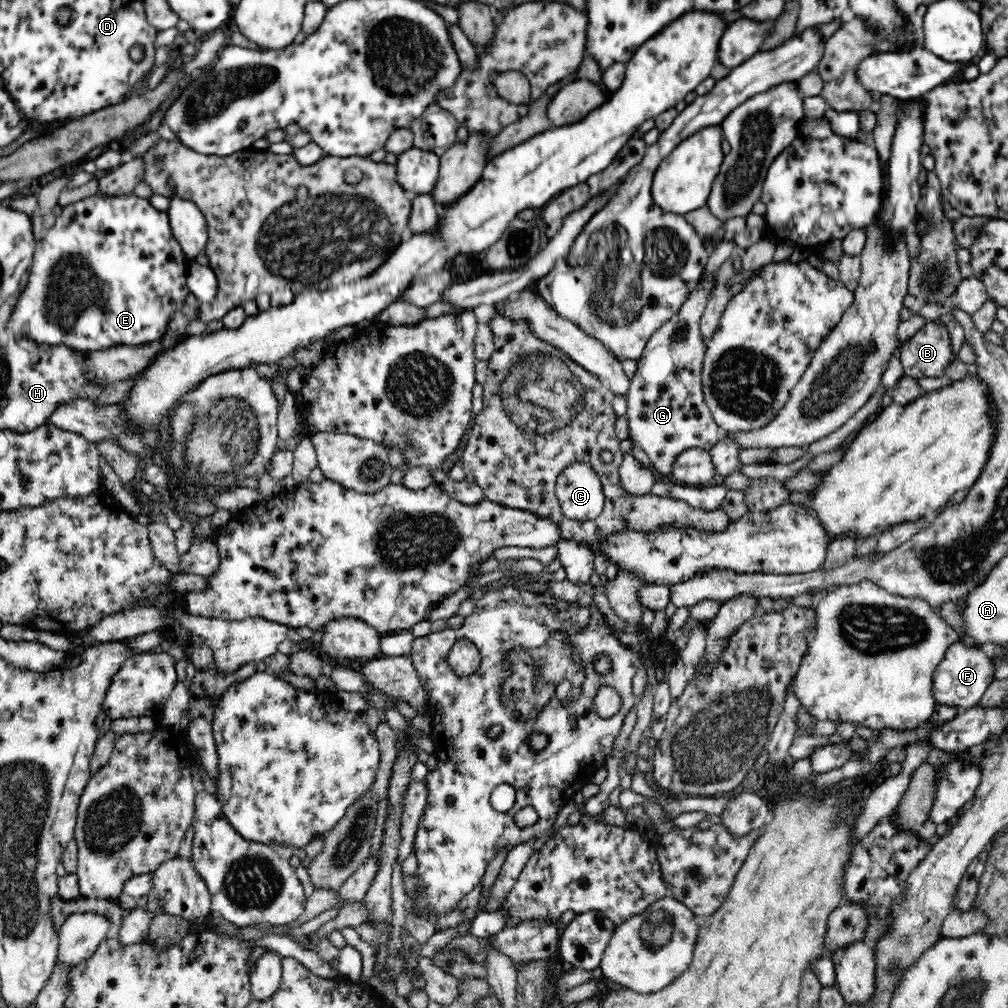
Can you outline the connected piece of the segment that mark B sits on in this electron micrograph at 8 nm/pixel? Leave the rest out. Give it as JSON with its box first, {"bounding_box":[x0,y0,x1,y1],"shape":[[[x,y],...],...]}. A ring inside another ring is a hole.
{"bounding_box":[897,321,956,379],"shape":[[[928,321],[916,334],[903,341],[897,351],[897,357],[900,359],[906,375],[916,379],[942,378],[946,374],[948,364],[956,358],[952,351],[952,342],[950,341],[950,332],[946,325],[937,321]]]}

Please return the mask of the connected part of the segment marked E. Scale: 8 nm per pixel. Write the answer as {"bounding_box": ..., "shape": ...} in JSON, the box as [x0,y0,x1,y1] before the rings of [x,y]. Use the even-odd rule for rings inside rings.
{"bounding_box":[6,193,192,353],"shape":[[[135,193],[115,197],[102,194],[88,196],[62,207],[62,211],[56,217],[54,225],[46,230],[43,238],[37,242],[33,263],[24,279],[22,293],[7,322],[6,331],[26,334],[28,338],[35,340],[38,344],[65,344],[74,350],[80,350],[82,353],[107,349],[115,345],[137,346],[146,344],[146,342],[156,342],[156,340],[160,340],[160,336],[164,336],[168,332],[168,322],[170,322],[172,314],[176,310],[181,310],[183,306],[183,300],[176,298],[176,296],[182,296],[182,298],[187,296],[190,299],[186,278],[188,266],[191,263],[192,258],[187,257],[178,240],[174,237],[174,233],[172,233],[168,213],[156,210],[150,203],[149,198],[138,197]]]}

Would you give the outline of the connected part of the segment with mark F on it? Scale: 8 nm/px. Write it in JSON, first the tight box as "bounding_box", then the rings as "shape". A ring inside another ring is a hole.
{"bounding_box":[933,640,995,711],"shape":[[[960,640],[953,642],[948,646],[943,660],[935,670],[933,692],[937,704],[955,706],[961,711],[976,707],[994,679],[995,667],[995,660],[988,658],[982,650],[966,646]]]}

